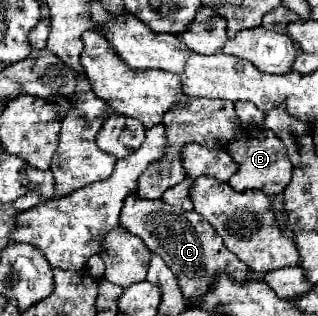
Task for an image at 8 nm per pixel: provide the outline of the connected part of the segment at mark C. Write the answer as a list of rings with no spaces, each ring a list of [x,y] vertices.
[[[132,192],[124,200],[120,226],[130,234],[140,236],[148,250],[158,254],[166,262],[166,266],[176,274],[186,300],[204,296],[216,272],[226,272],[236,280],[246,280],[248,276],[248,266],[244,266],[244,262],[240,264],[236,254],[226,250],[216,230],[194,210],[186,212],[180,210],[180,206],[168,206],[162,200],[142,200],[136,192]]]

